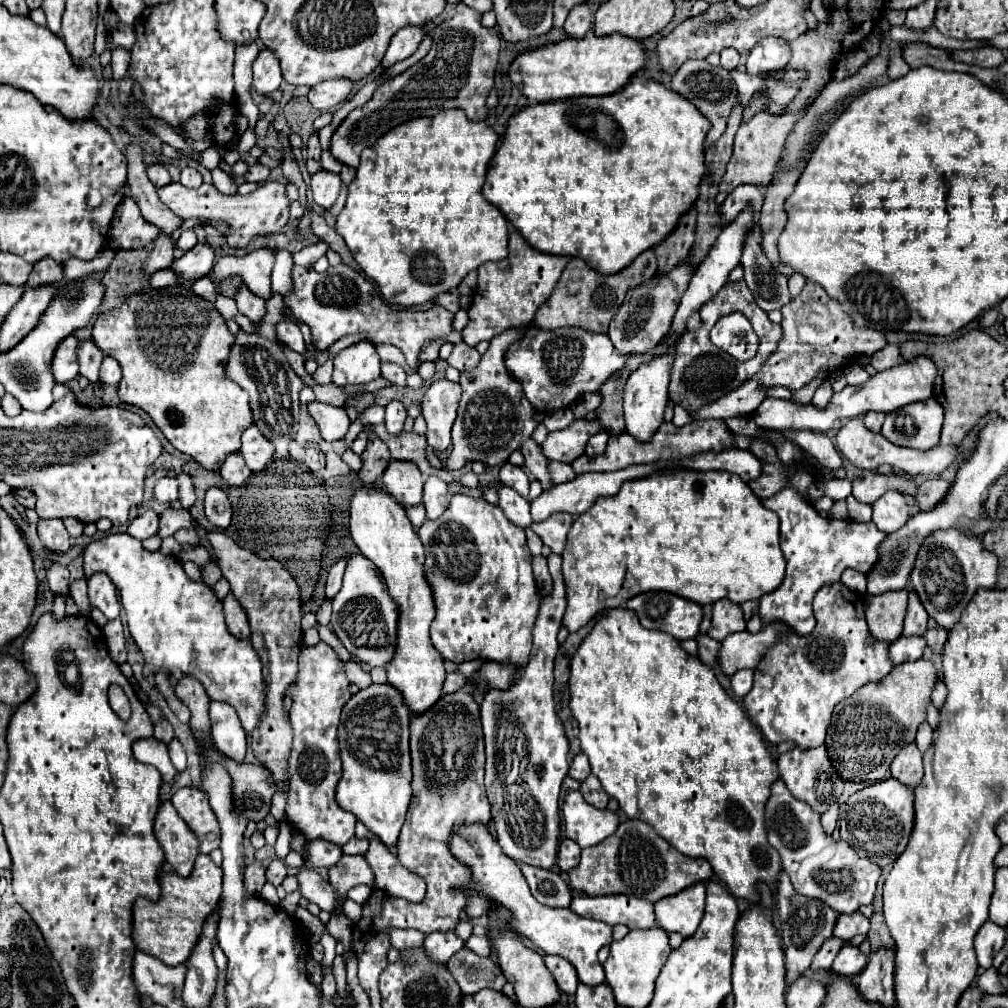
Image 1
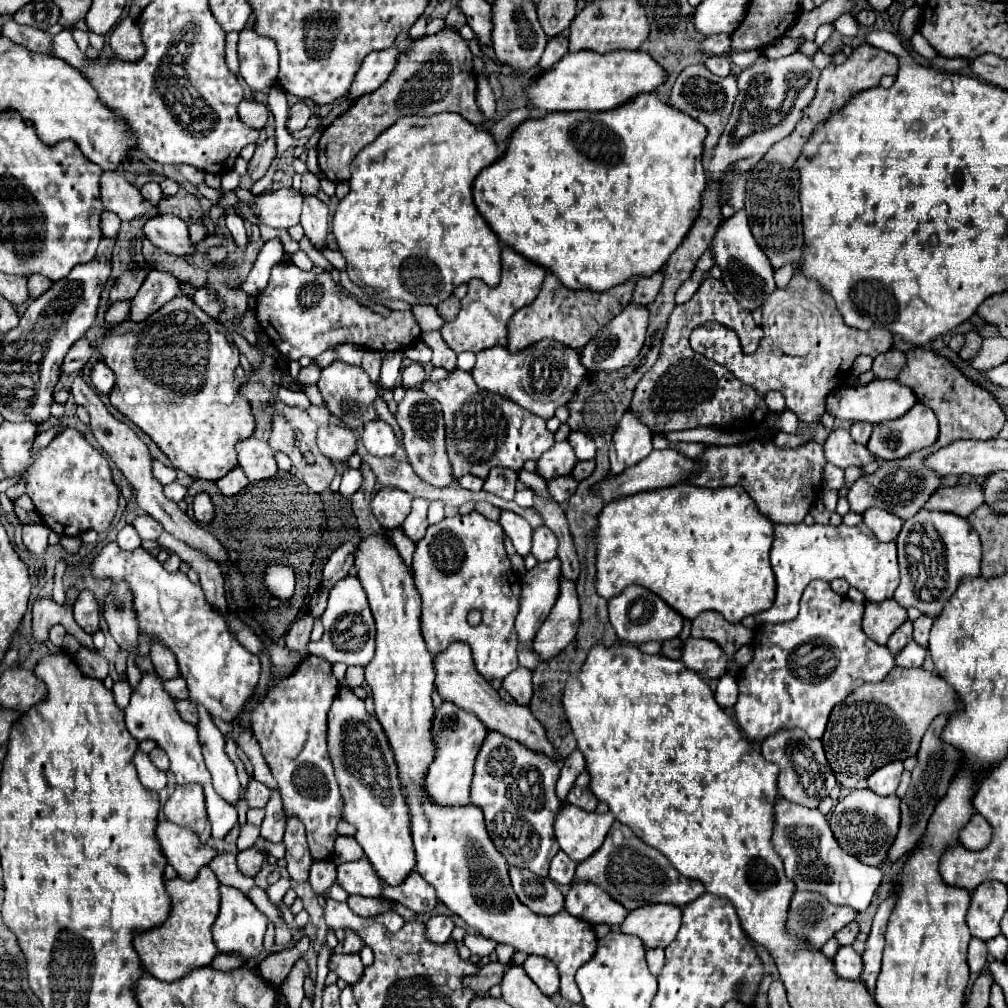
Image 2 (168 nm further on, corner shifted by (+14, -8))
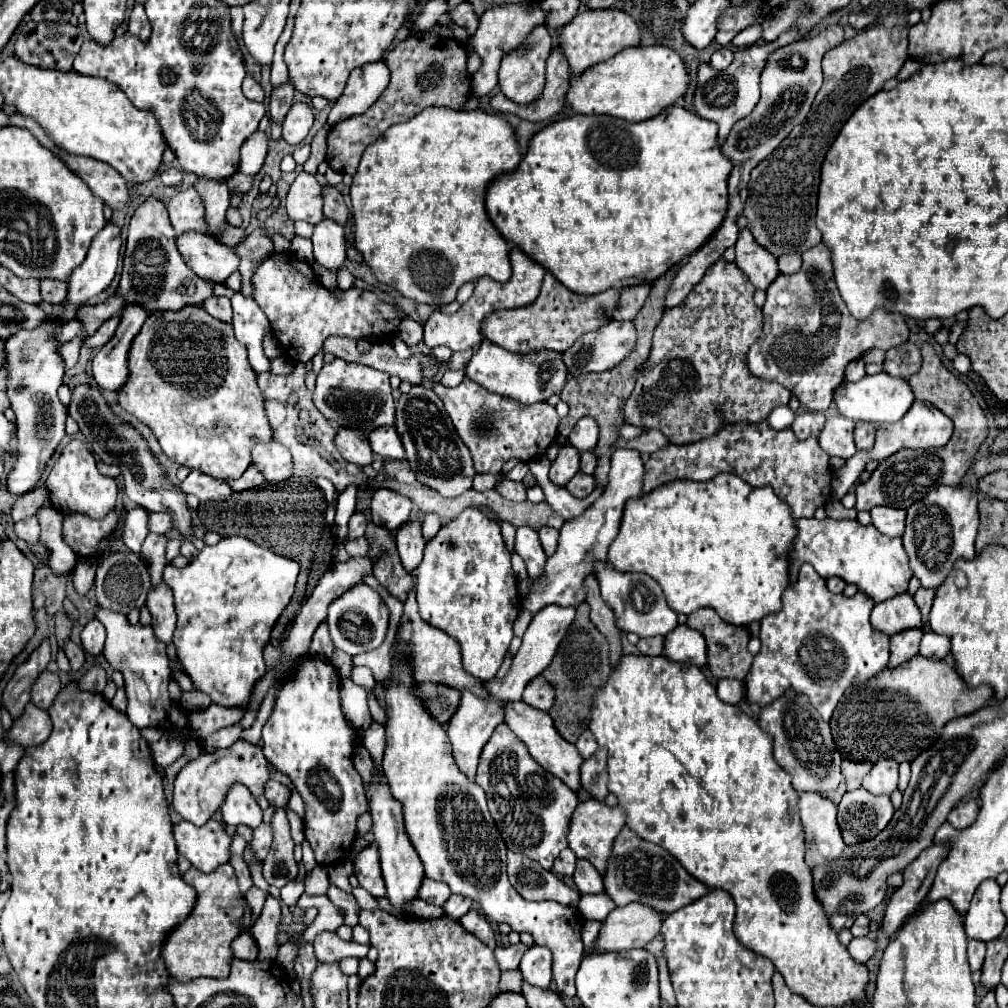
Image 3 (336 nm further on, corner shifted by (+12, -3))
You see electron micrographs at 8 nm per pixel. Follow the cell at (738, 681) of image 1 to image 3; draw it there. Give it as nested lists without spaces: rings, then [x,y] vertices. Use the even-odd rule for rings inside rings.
[[[722,679],[718,681],[716,689],[718,689],[718,697],[724,703],[738,705],[740,701],[744,701],[744,683],[738,679]]]

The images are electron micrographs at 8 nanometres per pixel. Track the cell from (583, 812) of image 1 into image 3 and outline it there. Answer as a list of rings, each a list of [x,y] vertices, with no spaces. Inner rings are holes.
[[[596,799],[582,801],[572,815],[572,823],[570,823],[570,831],[568,831],[570,849],[576,853],[576,857],[588,859],[600,871],[600,875],[604,875],[608,857],[612,851],[612,843],[618,837],[618,833],[622,831],[624,823],[626,823],[626,811],[620,805],[608,807],[606,803],[596,801]]]

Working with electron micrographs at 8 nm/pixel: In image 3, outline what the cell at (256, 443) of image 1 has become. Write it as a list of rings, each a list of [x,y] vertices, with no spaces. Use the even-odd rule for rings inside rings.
[[[278,441],[254,445],[252,457],[254,457],[254,465],[262,471],[266,481],[280,483],[292,477],[292,455]]]

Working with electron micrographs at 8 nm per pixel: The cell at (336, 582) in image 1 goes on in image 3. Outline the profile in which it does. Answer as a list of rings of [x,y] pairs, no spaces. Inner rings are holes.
[[[356,511],[352,517],[350,517],[350,531],[346,535],[346,541],[350,539],[358,539],[366,533],[366,525],[368,525],[368,515],[364,511]]]

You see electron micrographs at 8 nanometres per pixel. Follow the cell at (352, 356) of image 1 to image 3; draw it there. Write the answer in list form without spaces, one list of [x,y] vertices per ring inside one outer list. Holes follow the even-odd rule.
[[[334,359],[330,363],[324,363],[324,367],[320,369],[314,389],[314,405],[326,419],[338,423],[336,427],[362,429],[364,433],[370,433],[384,425],[394,425],[396,421],[394,419],[396,405],[392,399],[392,387],[388,383],[388,375],[368,365],[348,363],[344,359]]]

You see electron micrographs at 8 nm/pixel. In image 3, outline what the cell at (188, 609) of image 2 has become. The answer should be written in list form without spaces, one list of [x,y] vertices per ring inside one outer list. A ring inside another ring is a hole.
[[[228,537],[214,547],[206,545],[198,553],[198,557],[182,569],[166,565],[164,581],[172,587],[176,603],[176,655],[182,661],[194,687],[208,693],[212,703],[222,707],[246,709],[246,701],[250,701],[250,689],[254,689],[254,681],[258,681],[258,677],[266,673],[262,653],[270,641],[272,627],[294,595],[296,577],[296,561],[280,557],[270,549],[258,547],[246,537]]]

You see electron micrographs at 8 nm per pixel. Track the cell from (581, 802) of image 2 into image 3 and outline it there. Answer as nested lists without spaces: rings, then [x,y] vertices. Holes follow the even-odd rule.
[[[598,747],[594,757],[588,757],[582,763],[582,787],[596,797],[598,801],[604,801],[608,795],[608,777],[606,777],[606,749]]]

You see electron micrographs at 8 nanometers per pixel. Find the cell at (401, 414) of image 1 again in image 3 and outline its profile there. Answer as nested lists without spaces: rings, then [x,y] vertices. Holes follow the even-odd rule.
[[[382,427],[382,429],[374,429],[370,435],[370,445],[372,451],[380,457],[384,457],[386,461],[404,461],[404,447],[402,441],[396,433],[396,427]]]

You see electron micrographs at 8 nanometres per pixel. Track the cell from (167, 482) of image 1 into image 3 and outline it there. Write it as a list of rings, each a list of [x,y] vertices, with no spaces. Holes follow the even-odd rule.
[[[192,471],[180,489],[184,493],[196,495],[200,501],[228,501],[228,497],[234,493],[226,481],[214,479],[202,471]]]

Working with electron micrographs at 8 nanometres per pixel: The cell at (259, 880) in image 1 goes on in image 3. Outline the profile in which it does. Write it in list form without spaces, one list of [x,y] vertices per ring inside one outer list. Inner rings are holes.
[[[262,823],[260,827],[254,829],[254,839],[252,839],[252,849],[254,853],[264,859],[266,853],[270,851],[270,845],[272,845],[272,839],[274,839],[274,833],[272,833],[272,825],[268,823]]]

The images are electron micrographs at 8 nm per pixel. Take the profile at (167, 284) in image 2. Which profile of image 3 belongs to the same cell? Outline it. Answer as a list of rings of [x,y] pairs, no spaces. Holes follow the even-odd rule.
[[[130,305],[124,309],[122,321],[114,333],[114,337],[96,353],[92,361],[92,375],[96,383],[106,391],[120,391],[122,385],[128,381],[128,367],[126,357],[134,337],[140,333],[142,323],[146,321],[148,313],[140,309],[140,305]]]

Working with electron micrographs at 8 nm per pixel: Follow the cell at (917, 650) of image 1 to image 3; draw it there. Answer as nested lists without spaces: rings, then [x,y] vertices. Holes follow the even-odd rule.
[[[924,631],[922,643],[920,643],[920,655],[930,657],[930,659],[944,659],[950,653],[950,639],[934,633],[934,631]]]

